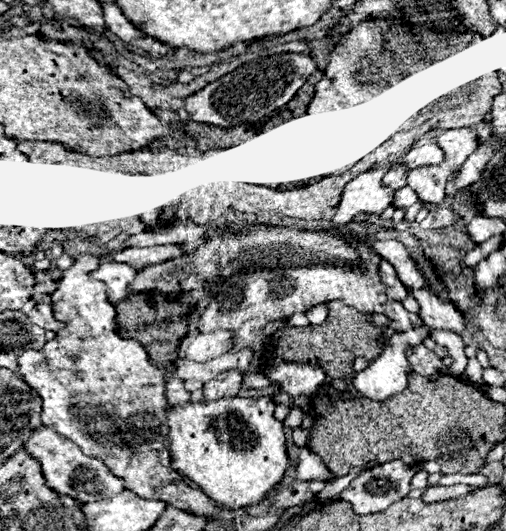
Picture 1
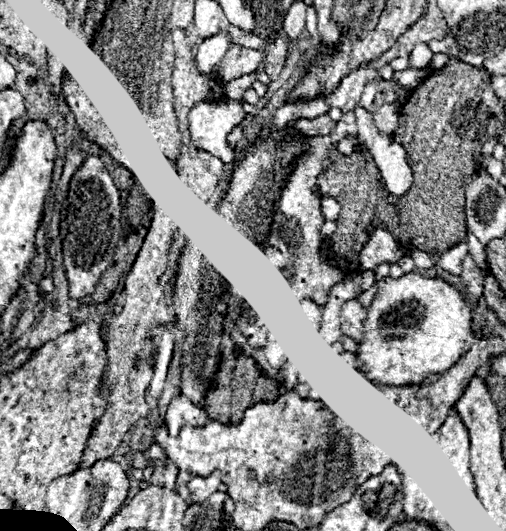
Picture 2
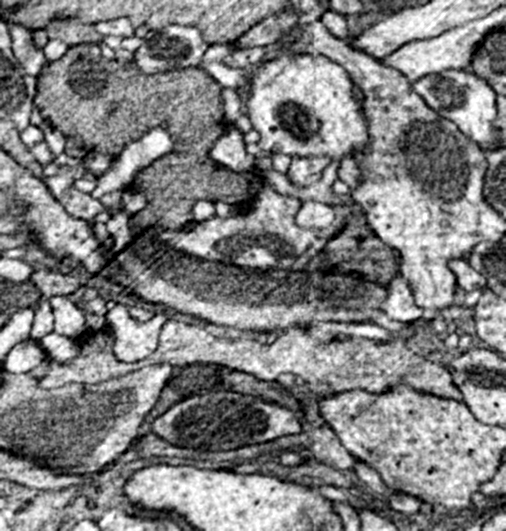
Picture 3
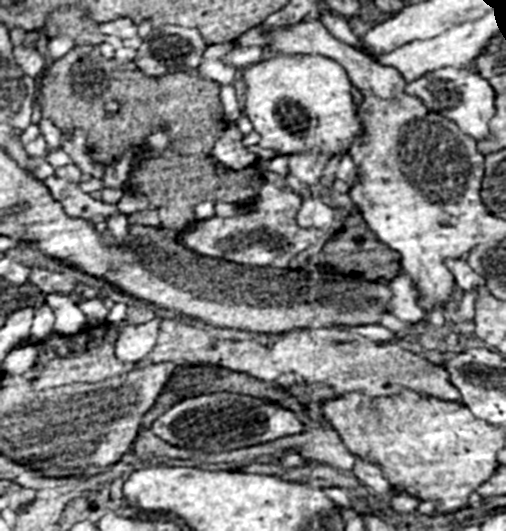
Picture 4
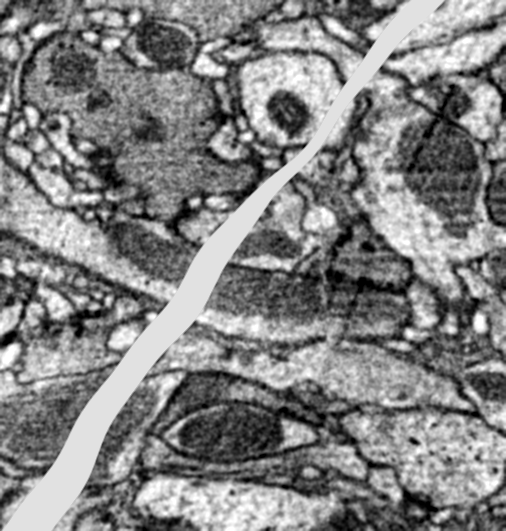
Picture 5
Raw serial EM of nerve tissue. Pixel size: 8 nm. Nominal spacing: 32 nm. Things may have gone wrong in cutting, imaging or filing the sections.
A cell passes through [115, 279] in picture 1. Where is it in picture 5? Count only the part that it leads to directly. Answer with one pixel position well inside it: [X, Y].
[424, 307]

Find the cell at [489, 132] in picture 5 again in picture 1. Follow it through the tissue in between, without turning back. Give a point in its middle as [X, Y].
[67, 470]

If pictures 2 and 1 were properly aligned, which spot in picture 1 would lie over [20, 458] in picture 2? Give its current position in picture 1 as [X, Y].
[8, 85]

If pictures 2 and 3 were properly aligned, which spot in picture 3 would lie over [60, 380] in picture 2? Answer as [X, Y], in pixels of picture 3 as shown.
[380, 430]

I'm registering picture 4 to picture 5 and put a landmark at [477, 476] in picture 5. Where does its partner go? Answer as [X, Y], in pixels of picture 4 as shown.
[464, 467]

